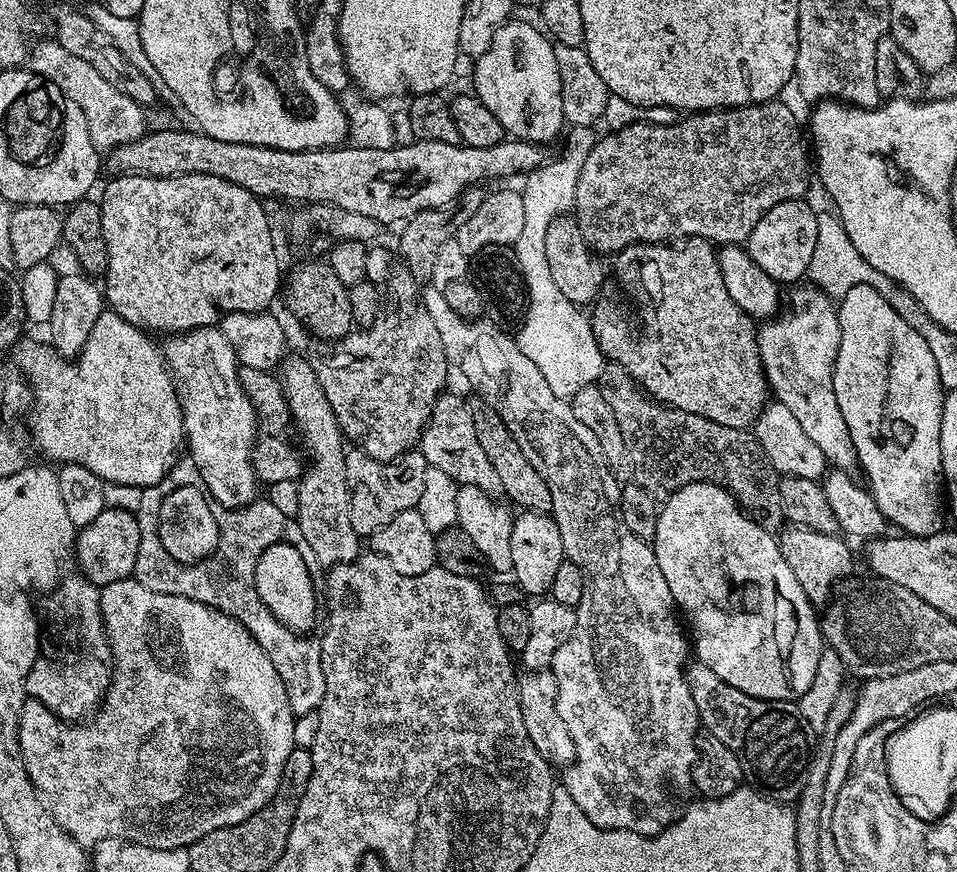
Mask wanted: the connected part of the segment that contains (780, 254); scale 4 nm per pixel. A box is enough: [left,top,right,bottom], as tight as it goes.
[746,199,818,286]

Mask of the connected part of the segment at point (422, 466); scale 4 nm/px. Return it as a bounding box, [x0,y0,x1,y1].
[344,450,430,538]

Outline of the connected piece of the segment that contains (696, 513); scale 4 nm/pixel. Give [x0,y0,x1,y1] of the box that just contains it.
[654,480,822,702]

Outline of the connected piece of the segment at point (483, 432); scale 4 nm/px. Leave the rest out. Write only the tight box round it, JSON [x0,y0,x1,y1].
[466,394,552,513]

